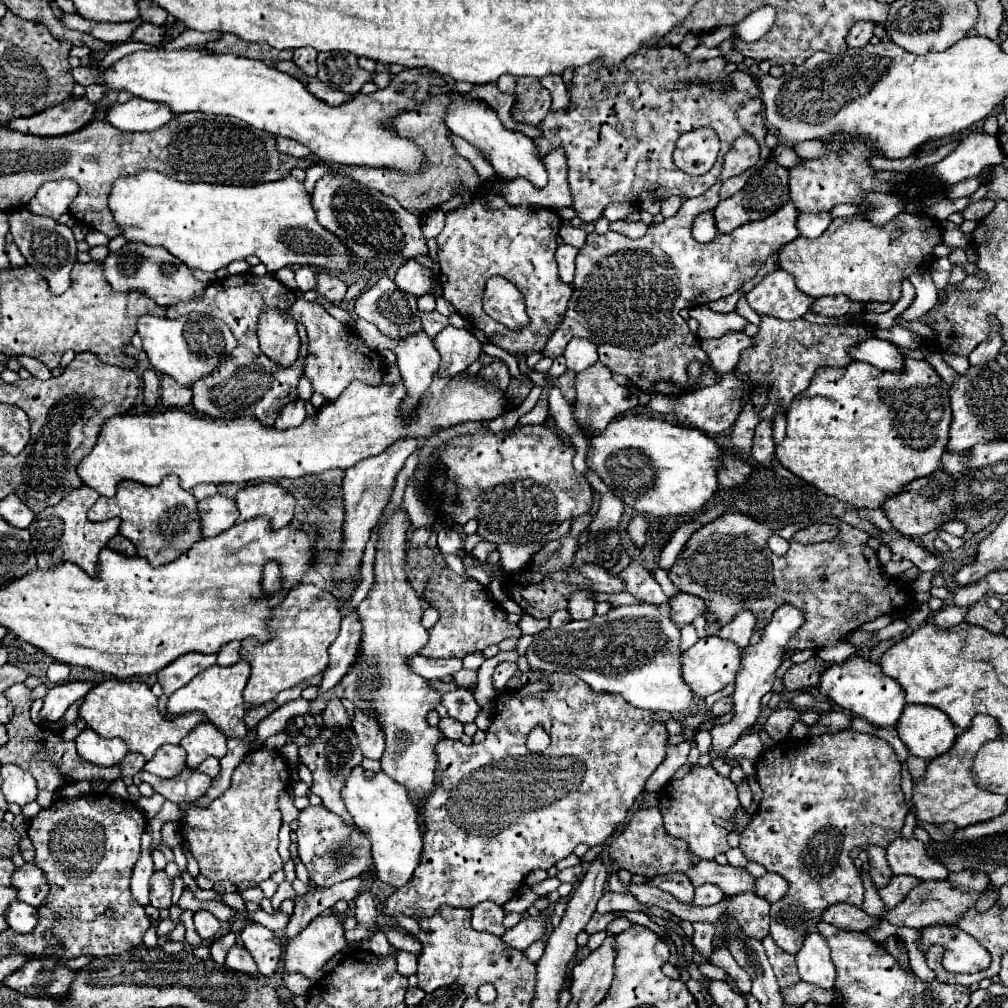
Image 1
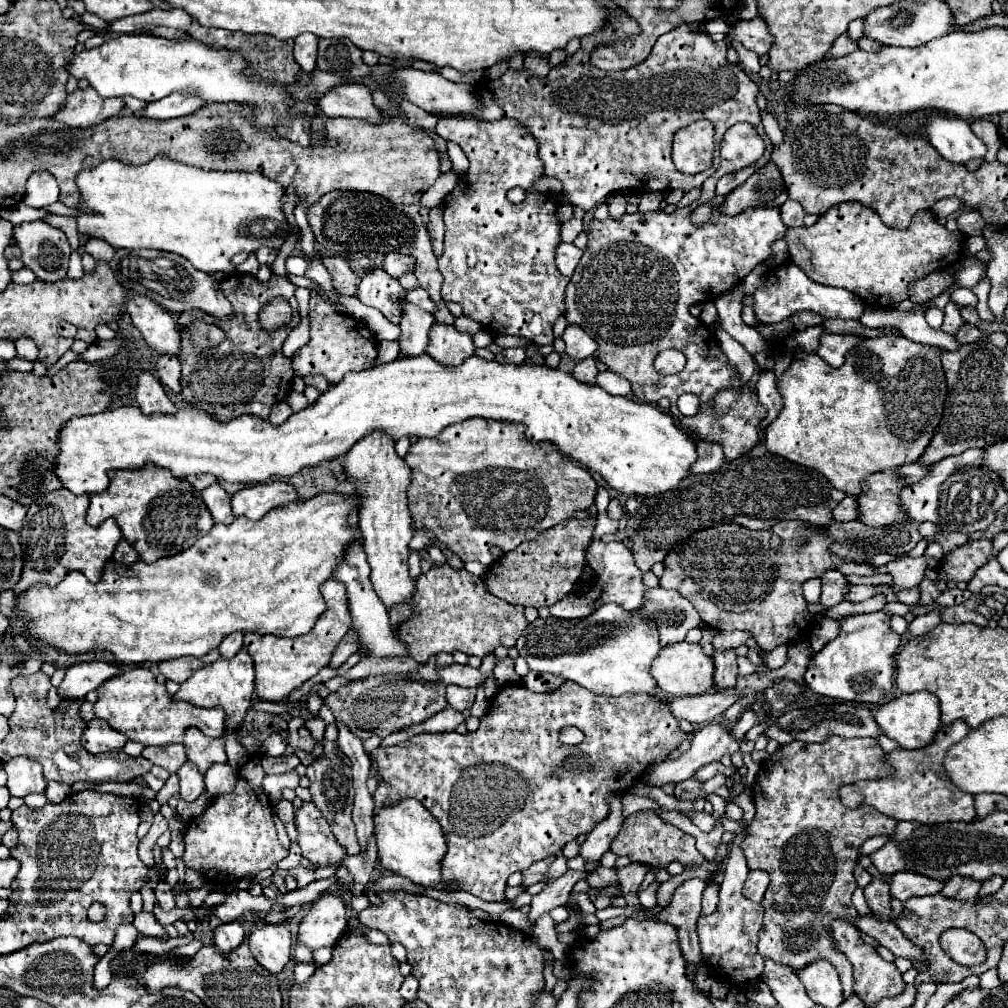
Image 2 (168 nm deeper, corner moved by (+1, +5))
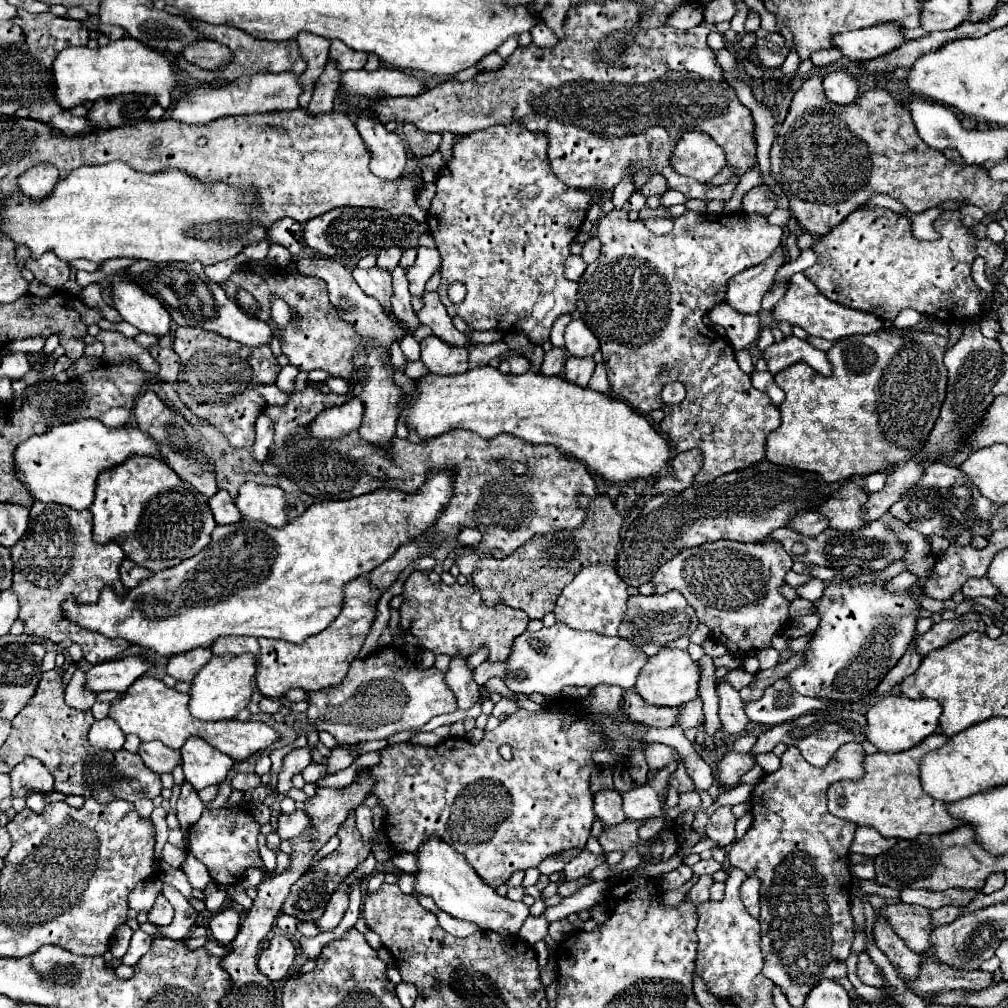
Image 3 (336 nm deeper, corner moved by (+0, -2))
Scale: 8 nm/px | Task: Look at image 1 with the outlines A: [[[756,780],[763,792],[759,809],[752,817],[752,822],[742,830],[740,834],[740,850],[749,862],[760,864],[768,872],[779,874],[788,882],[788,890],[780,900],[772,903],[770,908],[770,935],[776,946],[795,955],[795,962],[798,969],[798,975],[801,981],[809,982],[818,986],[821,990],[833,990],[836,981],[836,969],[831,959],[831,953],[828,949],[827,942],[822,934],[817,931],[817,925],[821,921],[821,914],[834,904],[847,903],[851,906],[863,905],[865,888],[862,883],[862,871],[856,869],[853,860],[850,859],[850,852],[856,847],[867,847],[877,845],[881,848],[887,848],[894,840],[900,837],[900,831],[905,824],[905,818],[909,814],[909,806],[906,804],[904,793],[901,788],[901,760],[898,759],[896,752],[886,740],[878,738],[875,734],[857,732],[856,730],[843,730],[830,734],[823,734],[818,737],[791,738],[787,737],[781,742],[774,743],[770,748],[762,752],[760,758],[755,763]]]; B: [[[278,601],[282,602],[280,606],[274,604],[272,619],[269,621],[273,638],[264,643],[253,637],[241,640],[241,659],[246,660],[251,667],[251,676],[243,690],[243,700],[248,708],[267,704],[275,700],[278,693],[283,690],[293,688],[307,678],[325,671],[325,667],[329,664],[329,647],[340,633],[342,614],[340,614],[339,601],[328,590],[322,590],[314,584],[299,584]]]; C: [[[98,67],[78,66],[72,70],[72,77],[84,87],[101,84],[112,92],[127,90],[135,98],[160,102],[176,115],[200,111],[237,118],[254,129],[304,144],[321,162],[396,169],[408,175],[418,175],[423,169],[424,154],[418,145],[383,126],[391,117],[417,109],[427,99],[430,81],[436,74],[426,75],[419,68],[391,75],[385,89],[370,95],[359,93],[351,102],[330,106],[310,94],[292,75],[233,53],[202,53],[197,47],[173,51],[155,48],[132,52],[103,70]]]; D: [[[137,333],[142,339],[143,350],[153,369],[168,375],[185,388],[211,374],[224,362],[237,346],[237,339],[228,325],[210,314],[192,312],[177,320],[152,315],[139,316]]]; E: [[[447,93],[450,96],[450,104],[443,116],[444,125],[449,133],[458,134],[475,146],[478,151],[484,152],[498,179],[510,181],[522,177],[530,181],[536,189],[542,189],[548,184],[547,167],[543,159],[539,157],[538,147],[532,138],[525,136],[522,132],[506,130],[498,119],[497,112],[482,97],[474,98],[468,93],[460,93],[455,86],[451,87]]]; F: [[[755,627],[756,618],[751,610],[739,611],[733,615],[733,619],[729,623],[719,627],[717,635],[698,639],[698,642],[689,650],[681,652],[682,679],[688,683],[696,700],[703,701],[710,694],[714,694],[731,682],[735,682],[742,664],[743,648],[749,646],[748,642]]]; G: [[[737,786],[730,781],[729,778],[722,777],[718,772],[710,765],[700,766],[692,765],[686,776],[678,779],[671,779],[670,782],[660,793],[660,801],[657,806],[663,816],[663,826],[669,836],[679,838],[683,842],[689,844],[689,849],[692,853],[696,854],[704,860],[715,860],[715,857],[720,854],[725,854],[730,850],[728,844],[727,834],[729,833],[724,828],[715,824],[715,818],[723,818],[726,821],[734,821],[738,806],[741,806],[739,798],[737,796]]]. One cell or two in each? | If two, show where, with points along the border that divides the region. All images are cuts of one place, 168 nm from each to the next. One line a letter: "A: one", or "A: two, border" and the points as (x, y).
A: two, border (816, 931), (813, 930), (803, 940), (800, 948), (794, 954)
B: one
C: one
D: one
E: one
F: two, border (716, 635), (734, 642), (742, 649)
G: one

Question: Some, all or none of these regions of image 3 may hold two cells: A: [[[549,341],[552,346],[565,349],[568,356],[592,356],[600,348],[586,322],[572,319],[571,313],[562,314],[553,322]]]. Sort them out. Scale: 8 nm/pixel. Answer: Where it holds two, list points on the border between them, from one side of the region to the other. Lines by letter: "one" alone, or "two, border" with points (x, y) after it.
A: two, border (572, 319), (564, 328), (565, 348)

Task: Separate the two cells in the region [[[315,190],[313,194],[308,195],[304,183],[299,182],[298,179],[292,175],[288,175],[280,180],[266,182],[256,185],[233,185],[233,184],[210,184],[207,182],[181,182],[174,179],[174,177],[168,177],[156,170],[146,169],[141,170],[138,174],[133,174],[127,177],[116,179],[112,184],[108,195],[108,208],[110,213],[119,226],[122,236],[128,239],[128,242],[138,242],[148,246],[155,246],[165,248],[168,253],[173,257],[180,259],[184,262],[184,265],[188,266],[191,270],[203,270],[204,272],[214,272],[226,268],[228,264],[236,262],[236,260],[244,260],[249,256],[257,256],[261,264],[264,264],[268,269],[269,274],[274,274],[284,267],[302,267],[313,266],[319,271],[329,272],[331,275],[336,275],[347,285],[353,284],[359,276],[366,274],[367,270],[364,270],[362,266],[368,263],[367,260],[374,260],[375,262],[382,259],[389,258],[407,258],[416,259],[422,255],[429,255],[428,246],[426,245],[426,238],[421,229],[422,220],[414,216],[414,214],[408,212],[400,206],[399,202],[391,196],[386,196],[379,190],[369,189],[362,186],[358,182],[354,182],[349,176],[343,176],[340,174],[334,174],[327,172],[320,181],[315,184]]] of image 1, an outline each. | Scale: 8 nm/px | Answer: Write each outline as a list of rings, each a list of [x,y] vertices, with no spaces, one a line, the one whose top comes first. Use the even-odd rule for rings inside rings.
[[[141,170],[138,174],[116,179],[108,195],[108,208],[128,242],[165,248],[191,270],[214,272],[226,268],[236,260],[257,256],[261,264],[274,274],[284,267],[313,266],[319,271],[336,275],[347,285],[366,274],[365,262],[354,257],[336,235],[319,224],[306,193],[304,183],[292,175],[280,180],[256,185],[210,184],[207,182],[181,182],[156,170]]]
[[[330,171],[315,186],[311,194],[311,204],[316,220],[328,232],[336,235],[354,257],[368,263],[367,260],[374,258],[376,262],[398,256],[416,259],[430,254],[421,229],[422,220],[402,208],[395,198],[386,196],[379,190],[364,187],[349,176]]]

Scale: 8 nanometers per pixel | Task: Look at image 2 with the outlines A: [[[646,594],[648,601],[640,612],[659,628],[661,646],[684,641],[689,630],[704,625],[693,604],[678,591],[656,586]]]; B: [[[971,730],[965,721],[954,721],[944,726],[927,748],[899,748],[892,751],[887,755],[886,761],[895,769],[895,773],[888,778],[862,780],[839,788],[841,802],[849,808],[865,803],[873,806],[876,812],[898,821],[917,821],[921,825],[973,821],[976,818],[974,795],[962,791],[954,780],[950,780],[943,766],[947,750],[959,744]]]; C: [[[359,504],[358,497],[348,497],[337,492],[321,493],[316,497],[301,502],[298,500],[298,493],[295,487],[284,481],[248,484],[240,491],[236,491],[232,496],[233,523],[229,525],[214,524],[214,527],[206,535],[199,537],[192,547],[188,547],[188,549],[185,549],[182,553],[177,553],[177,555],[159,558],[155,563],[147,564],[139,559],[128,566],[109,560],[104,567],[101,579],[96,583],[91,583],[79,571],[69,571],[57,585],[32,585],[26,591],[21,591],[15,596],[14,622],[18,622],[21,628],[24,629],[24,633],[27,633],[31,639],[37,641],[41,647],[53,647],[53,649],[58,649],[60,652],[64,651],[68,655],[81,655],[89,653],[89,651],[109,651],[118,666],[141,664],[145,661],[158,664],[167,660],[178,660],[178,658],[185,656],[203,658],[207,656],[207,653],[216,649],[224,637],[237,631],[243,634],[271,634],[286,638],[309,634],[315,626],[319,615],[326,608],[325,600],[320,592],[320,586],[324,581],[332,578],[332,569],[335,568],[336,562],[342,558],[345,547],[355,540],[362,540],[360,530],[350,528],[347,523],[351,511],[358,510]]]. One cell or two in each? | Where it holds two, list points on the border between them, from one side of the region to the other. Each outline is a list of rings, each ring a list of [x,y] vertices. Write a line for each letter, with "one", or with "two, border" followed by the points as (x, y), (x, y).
A: one
B: one
C: two, border (298, 500), (275, 507), (258, 519), (252, 519), (244, 515), (234, 517)

